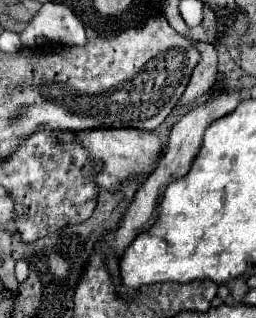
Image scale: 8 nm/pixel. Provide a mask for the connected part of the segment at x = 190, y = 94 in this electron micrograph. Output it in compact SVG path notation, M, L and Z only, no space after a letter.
M200 42L198 46L200 46L200 52L202 52L202 58L192 72L192 78L190 78L190 84L186 86L186 92L180 98L180 106L188 106L198 96L206 94L214 86L214 80L216 80L216 68L218 68L216 46L206 44L206 42Z

